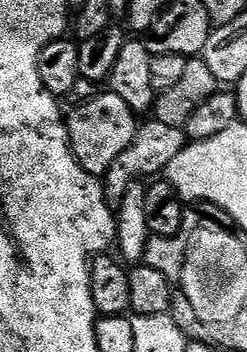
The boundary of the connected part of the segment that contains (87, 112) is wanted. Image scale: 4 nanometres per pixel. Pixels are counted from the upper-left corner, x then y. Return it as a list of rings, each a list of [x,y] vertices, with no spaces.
[[[109,90],[77,105],[74,113],[69,113],[66,129],[70,135],[70,148],[74,157],[88,170],[88,174],[102,178],[107,170],[128,150],[128,146],[138,136],[139,117],[130,109],[128,102]]]

